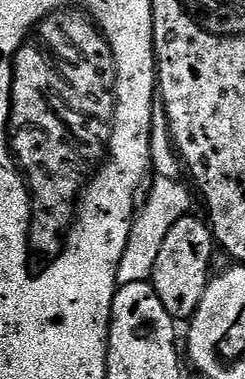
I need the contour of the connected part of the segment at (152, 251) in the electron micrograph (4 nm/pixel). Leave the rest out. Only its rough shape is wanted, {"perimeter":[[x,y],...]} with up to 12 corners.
{"perimeter":[[150,179],[131,219],[119,286],[151,281],[161,244],[191,194]]}

